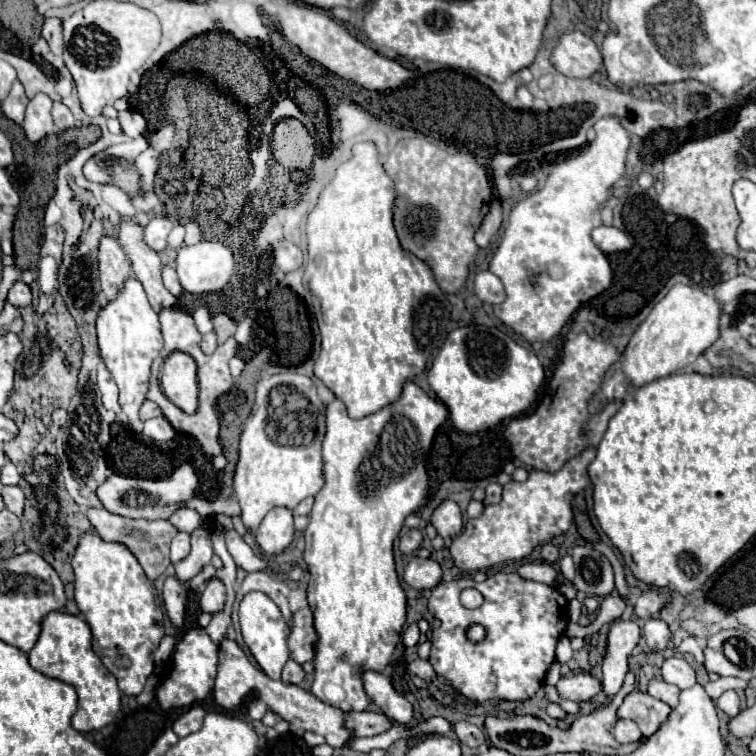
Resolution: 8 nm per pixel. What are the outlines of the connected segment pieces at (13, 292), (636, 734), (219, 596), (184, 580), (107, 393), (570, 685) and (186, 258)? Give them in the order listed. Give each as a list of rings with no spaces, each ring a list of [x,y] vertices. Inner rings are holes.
[[[18,280],[18,282],[10,288],[10,292],[8,292],[8,302],[10,302],[12,306],[16,306],[16,308],[24,308],[24,306],[28,306],[28,304],[32,302],[30,288],[28,288],[22,280]]]
[[[618,720],[616,728],[614,728],[614,738],[618,742],[622,742],[622,744],[630,744],[630,742],[640,740],[642,732],[636,726],[636,722],[632,722],[632,720]]]
[[[212,578],[206,584],[206,590],[204,590],[202,598],[200,598],[200,608],[202,608],[202,612],[208,612],[208,614],[214,616],[214,614],[222,612],[224,602],[226,602],[226,590],[224,590],[222,580]]]
[[[196,528],[192,532],[192,552],[174,564],[176,568],[176,578],[180,580],[180,584],[188,584],[212,558],[214,550],[212,550],[212,542],[210,542],[210,534],[204,528]]]
[[[106,368],[98,370],[98,388],[102,392],[102,404],[104,404],[104,408],[116,412],[116,416],[120,420],[122,412],[120,412],[120,406],[118,406],[118,388],[116,388],[116,384],[110,378],[110,372]]]
[[[582,672],[582,674],[574,674],[570,678],[560,678],[558,692],[562,698],[568,698],[574,702],[588,702],[598,692],[602,692],[602,682],[588,672]]]
[[[204,240],[194,246],[182,246],[176,258],[176,272],[184,292],[222,290],[234,274],[234,256],[220,242]]]

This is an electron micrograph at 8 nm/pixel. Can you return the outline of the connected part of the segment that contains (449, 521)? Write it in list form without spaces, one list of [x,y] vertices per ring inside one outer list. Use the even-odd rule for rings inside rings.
[[[444,500],[432,514],[432,526],[442,538],[454,538],[462,530],[462,512],[456,502]]]

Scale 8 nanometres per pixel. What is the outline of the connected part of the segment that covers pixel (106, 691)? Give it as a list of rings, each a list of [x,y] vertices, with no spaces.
[[[50,612],[42,622],[42,632],[36,646],[28,652],[30,666],[50,678],[70,684],[78,694],[78,710],[72,716],[72,726],[78,732],[92,732],[108,726],[120,710],[122,692],[116,678],[104,668],[92,650],[90,626],[80,618],[64,612]]]

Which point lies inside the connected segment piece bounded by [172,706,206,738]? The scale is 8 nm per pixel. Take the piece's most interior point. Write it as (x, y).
(190, 721)

